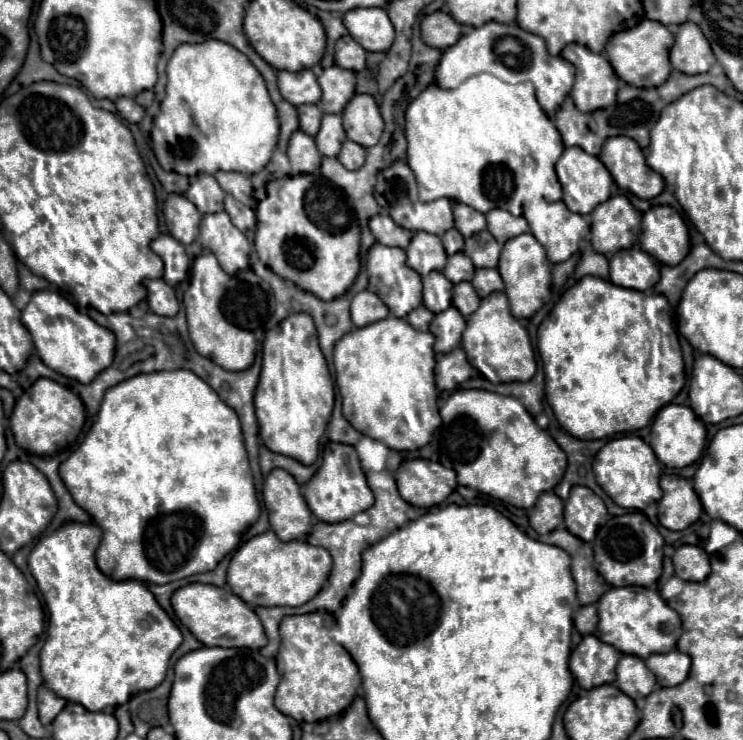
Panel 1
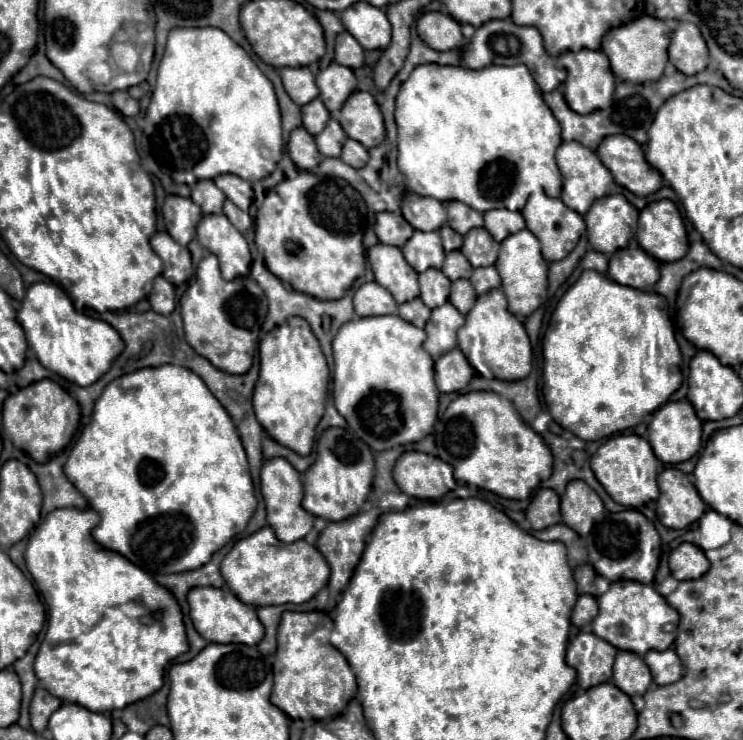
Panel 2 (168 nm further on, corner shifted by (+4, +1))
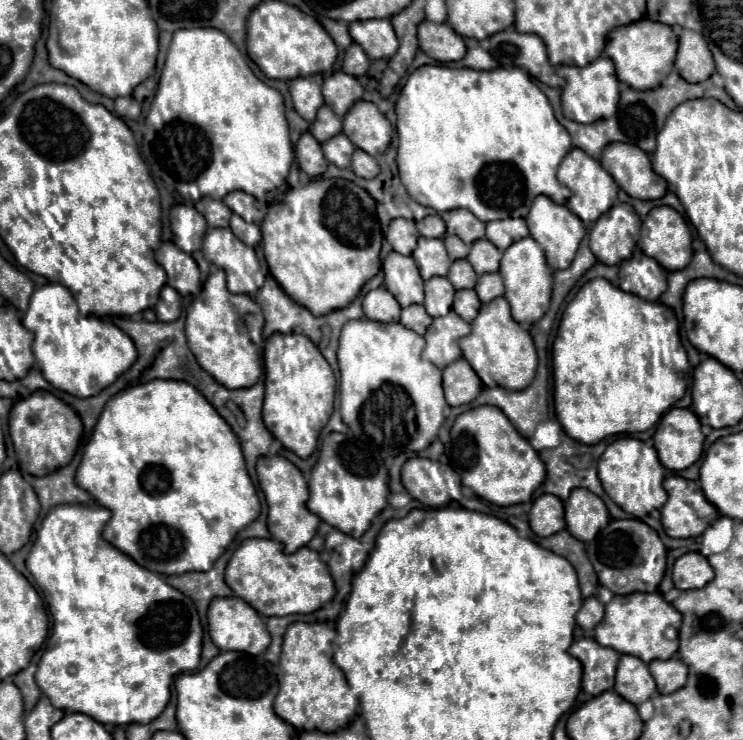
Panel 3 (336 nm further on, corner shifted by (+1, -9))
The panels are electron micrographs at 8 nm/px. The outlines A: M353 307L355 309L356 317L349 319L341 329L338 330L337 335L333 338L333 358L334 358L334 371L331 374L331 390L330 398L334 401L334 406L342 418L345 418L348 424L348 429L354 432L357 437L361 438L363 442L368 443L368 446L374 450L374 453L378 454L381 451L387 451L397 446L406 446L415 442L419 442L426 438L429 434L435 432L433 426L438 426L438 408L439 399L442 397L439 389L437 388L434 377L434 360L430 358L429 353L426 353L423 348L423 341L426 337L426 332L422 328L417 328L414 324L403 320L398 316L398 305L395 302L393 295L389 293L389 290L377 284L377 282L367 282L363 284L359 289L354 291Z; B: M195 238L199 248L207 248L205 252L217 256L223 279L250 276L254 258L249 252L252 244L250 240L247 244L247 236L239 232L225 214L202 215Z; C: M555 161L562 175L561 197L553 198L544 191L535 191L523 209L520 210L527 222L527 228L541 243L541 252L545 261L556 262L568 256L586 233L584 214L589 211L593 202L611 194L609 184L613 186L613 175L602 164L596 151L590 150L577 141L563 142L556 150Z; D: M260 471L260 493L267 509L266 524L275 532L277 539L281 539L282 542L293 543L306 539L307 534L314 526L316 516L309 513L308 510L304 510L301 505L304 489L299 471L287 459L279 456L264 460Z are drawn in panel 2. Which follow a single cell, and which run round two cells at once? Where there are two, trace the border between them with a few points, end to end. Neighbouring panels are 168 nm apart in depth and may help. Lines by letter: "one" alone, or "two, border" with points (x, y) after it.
A: two, border (397, 315), (381, 314), (379, 316), (356, 317)
B: one
C: two, border (560, 197), (568, 207), (583, 215)
D: one

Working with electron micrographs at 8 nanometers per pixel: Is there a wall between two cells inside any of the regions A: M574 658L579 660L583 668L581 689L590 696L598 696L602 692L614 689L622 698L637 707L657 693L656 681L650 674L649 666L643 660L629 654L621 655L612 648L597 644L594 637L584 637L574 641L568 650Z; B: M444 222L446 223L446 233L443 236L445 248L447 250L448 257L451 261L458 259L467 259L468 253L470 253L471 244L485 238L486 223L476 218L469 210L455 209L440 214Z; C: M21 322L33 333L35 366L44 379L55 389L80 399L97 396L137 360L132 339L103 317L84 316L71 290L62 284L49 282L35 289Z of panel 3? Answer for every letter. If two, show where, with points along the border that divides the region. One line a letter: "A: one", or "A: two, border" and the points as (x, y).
A: two, border (620, 654), (614, 674), (614, 688)
B: two, border (447, 235), (457, 235), (470, 245)
C: one

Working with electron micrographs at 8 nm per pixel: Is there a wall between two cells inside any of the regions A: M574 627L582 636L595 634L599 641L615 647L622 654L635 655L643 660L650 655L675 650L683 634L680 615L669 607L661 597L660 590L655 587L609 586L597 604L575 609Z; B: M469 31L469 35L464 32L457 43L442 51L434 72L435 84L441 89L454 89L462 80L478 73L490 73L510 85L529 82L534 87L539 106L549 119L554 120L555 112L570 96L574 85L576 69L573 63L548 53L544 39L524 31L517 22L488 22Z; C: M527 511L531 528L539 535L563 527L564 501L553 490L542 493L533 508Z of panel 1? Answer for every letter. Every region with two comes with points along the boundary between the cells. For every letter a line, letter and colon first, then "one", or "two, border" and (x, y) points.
A: two, border (596, 604), (597, 624), (593, 631), (594, 633)
B: one
C: one

